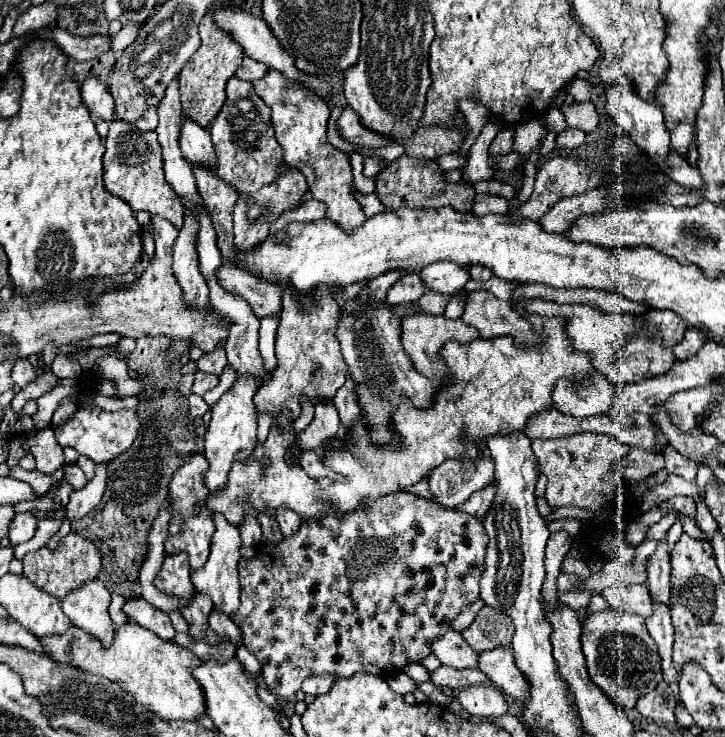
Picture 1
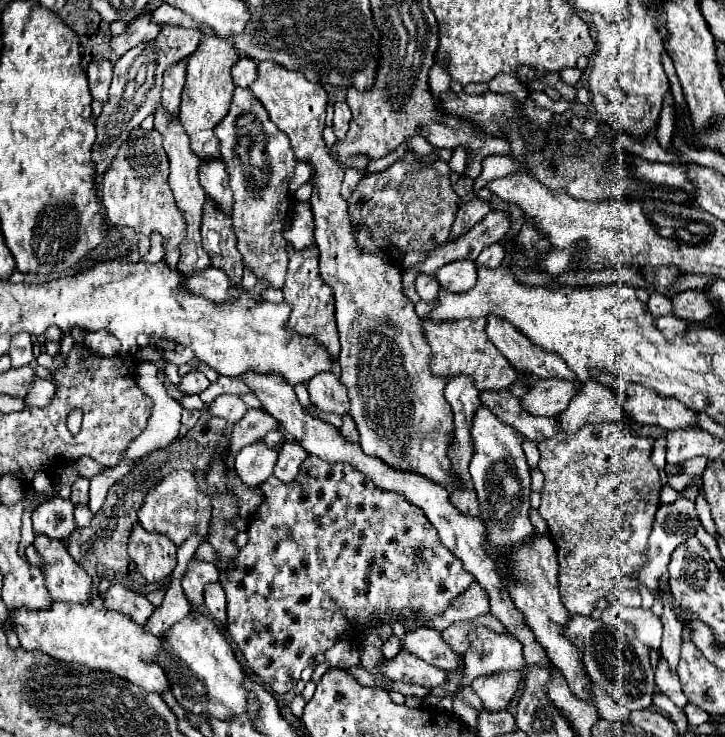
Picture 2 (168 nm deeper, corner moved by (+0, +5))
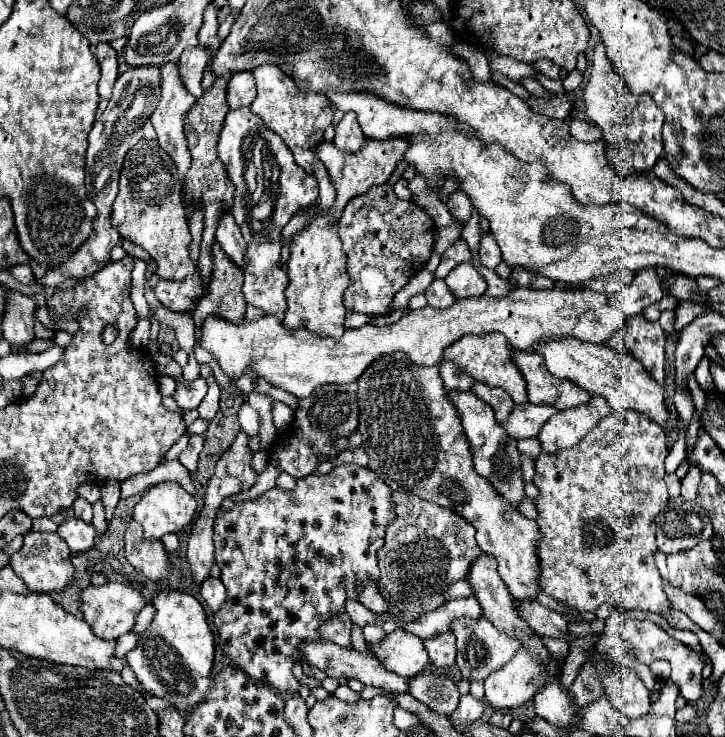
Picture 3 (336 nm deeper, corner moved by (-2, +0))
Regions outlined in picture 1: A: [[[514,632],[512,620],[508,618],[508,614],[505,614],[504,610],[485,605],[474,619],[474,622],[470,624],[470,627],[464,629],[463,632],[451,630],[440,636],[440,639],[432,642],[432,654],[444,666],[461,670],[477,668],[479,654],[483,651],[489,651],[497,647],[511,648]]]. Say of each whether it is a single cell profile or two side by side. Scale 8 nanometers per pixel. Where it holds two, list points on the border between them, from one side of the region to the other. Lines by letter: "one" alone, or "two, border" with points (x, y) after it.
A: two, border (461, 632), (463, 639), (479, 653)

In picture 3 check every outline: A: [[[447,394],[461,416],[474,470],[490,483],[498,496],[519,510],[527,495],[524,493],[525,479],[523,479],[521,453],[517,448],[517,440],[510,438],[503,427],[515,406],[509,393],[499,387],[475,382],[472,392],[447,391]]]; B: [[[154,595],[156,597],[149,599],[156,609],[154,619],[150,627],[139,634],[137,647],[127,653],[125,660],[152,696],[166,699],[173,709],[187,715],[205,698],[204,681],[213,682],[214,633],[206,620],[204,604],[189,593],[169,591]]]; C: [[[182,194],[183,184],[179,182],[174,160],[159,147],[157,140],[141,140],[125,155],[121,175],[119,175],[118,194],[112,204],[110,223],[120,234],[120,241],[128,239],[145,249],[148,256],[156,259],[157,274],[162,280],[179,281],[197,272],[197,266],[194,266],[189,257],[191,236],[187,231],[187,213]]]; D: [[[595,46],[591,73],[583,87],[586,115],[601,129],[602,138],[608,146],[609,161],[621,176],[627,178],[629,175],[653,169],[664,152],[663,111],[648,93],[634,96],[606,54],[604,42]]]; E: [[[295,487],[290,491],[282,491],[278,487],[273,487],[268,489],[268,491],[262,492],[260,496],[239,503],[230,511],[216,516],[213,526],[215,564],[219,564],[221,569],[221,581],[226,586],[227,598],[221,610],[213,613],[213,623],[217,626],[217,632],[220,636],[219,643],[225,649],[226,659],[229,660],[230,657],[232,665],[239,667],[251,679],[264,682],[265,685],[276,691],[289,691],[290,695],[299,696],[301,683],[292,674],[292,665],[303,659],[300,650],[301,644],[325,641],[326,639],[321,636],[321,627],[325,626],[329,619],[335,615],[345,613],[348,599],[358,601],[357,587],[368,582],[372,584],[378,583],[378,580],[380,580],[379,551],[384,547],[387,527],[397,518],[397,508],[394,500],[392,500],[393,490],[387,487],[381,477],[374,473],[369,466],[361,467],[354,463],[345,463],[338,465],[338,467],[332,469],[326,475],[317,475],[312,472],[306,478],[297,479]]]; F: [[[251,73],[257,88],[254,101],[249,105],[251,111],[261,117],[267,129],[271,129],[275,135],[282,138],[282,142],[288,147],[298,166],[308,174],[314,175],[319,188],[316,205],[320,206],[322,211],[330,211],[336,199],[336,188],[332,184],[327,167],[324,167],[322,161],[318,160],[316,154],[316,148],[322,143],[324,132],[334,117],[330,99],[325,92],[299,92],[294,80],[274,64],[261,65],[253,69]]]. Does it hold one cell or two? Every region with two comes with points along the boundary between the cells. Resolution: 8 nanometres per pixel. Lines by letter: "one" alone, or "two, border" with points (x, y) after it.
A: two, border (472, 392), (492, 408), (495, 418), (502, 425)
B: one
C: one
D: one
E: one
F: one

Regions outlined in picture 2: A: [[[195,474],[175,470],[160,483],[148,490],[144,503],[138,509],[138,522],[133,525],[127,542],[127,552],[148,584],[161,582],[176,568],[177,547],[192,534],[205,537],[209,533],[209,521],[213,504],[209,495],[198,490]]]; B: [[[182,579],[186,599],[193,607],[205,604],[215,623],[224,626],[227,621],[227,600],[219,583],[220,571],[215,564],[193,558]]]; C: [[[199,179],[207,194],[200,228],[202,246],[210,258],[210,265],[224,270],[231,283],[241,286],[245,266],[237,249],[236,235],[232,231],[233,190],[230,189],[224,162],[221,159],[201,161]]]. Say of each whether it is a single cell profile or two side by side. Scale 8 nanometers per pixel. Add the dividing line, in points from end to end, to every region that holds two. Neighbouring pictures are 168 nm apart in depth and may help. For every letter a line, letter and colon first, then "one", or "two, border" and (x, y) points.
A: two, border (138, 521), (148, 531), (166, 535), (177, 546)
B: two, border (218, 582), (209, 582), (204, 587), (203, 602)
C: two, border (207, 199), (217, 209), (230, 215)

